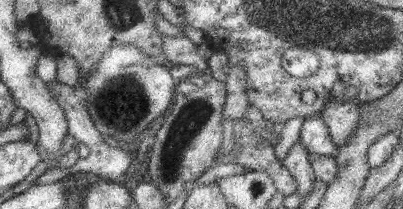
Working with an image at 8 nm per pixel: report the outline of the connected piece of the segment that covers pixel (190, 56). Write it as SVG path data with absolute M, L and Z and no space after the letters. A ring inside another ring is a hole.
M164 36L165 45L162 46L162 60L172 63L172 65L192 65L197 73L204 73L209 67L207 60L198 56L198 46L186 36Z

